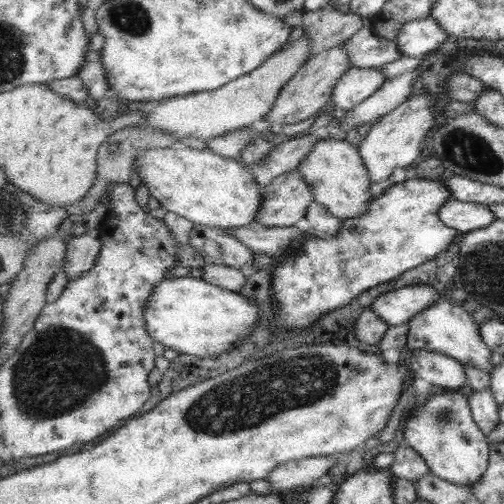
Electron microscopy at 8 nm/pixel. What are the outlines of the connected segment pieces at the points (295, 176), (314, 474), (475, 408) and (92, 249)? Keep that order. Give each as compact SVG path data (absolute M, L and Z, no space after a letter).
M291 169L259 190L261 206L255 222L266 227L288 227L305 216L307 206L313 202L313 193L301 173Z
M305 457L277 466L265 479L275 494L288 489L307 488L327 475L333 464L330 457Z
M487 388L472 390L467 394L466 401L470 410L473 422L484 435L489 434L499 423L497 417L497 403L492 397L491 391Z
M98 229L69 240L67 261L63 266L63 271L69 273L69 282L78 279L95 266L101 248L103 248L103 241L99 237Z

